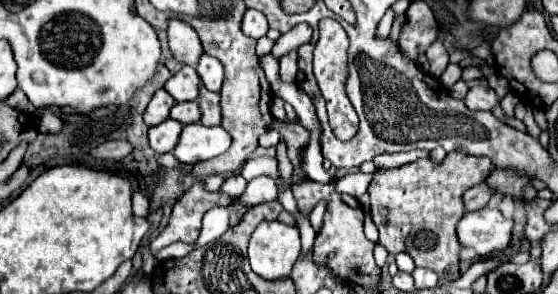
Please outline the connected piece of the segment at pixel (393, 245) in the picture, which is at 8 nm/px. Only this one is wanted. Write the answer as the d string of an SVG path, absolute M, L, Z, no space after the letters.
M463 150L449 152L443 162L433 162L431 158L423 158L411 164L403 164L399 168L377 170L373 174L373 180L369 182L369 196L371 196L371 218L379 230L379 244L391 254L407 252L415 260L415 266L423 266L433 272L443 272L445 268L449 268L453 262L459 260L461 246L457 240L455 226L465 212L463 194L471 186L483 182L493 170L495 166L491 164L489 158L471 156Z

